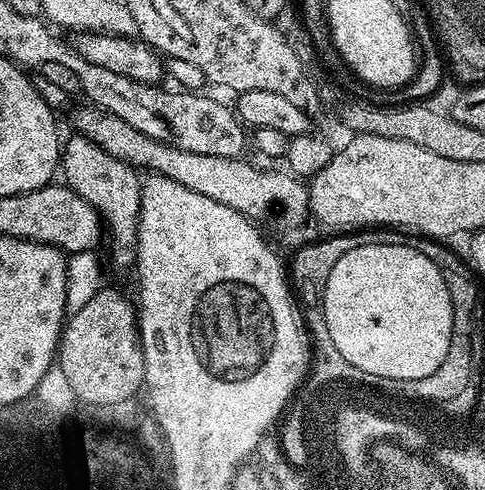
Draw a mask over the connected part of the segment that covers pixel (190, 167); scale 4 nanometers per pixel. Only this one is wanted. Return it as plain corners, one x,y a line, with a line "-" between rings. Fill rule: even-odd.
86,106
75,116
75,129
78,135
89,138
101,150
113,154
121,162
131,165
136,170
143,168
152,168
152,173
173,178
173,182
181,182
189,190
197,190
197,194
205,194
205,198
213,198
213,202
221,202
233,210
237,210
242,216
250,218
252,221
259,222
262,216
267,216
271,211
275,211
275,216
279,220
284,220
287,224
299,224
309,212
309,188
302,179
296,178
290,171
266,172
263,168
258,168
255,164
250,164
247,158
234,156
233,158
217,158
215,154
193,154
189,151
183,151
175,146
169,146
160,140
149,138
141,134
141,130
133,130
129,122
121,122
108,112
101,112
94,106

